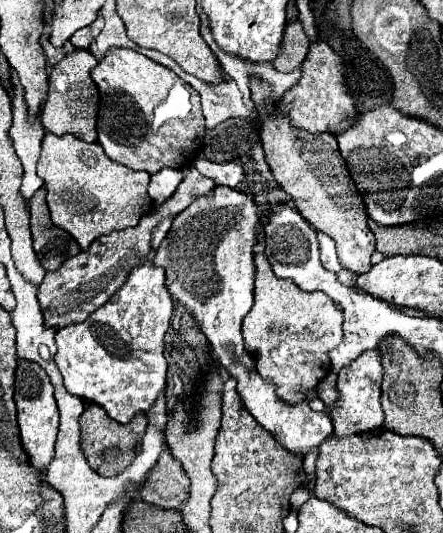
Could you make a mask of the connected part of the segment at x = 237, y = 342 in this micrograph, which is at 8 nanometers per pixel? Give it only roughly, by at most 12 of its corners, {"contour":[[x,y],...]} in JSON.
{"contour":[[215,187],[173,219],[153,265],[247,411],[291,453],[333,433],[243,347],[267,209]]}

